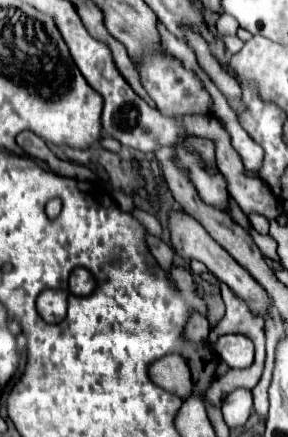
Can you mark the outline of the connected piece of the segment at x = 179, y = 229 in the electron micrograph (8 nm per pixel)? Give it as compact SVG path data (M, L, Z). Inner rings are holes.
M170 212L168 216L168 230L170 230L170 242L172 242L172 248L174 252L184 258L184 260L200 260L204 262L216 278L220 278L222 282L226 282L242 300L248 302L248 306L252 310L266 310L270 308L270 300L264 292L264 288L248 274L248 270L244 270L204 228L202 224L198 224L192 216L188 216L186 212Z

